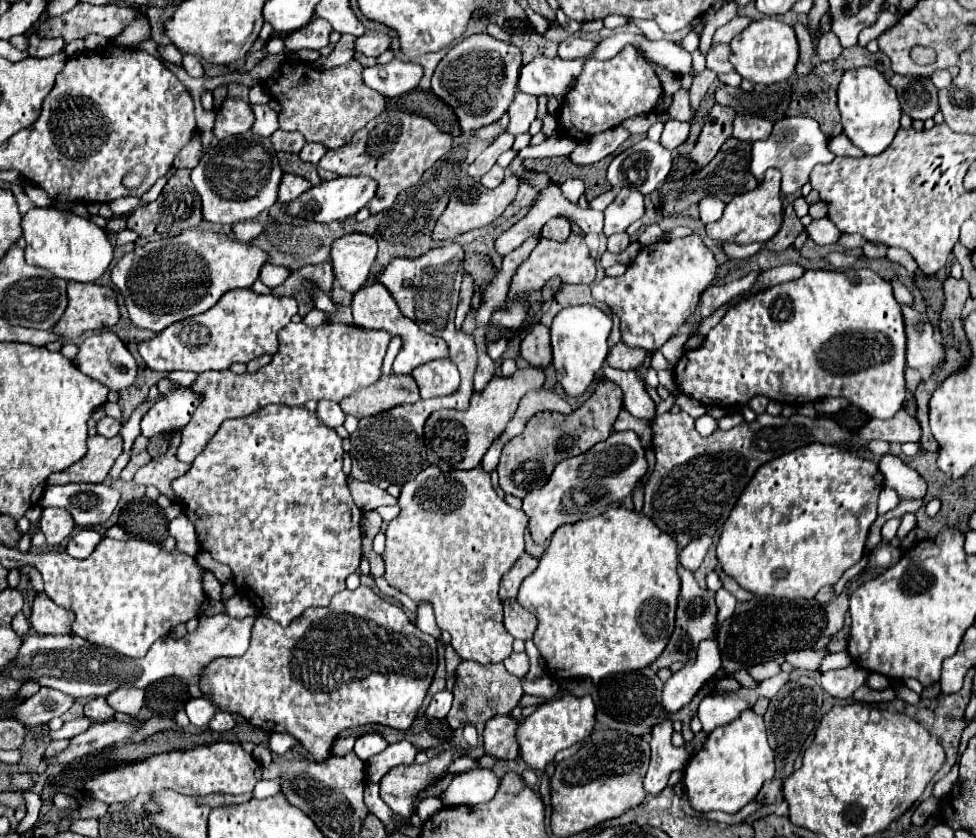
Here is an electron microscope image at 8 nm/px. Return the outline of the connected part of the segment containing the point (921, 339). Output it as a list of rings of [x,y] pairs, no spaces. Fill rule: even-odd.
[[[901,305],[901,313],[905,317],[907,367],[913,367],[913,369],[941,367],[943,359],[945,359],[945,349],[941,343],[935,341],[933,325],[931,325],[927,313],[921,313],[909,305]],[[919,325],[925,325],[925,329],[919,329]]]

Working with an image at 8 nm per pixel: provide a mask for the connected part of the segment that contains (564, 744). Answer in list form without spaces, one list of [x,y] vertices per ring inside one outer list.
[[[565,695],[561,699],[553,699],[549,703],[539,705],[527,719],[521,721],[519,731],[517,731],[517,741],[521,749],[521,757],[531,769],[543,771],[547,763],[555,759],[555,755],[561,749],[571,747],[573,743],[579,743],[581,739],[589,737],[595,729],[595,705],[589,695],[585,697],[575,697],[575,695]]]

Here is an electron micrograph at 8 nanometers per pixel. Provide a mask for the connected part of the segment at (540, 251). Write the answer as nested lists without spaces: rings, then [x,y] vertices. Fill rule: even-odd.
[[[571,231],[567,241],[541,239],[537,243],[537,247],[531,251],[531,255],[513,273],[511,283],[509,283],[509,291],[505,297],[505,307],[493,311],[489,325],[499,327],[499,329],[501,327],[505,327],[505,329],[523,327],[527,311],[529,311],[529,295],[533,291],[539,291],[553,277],[559,277],[559,279],[563,279],[563,283],[573,283],[573,285],[589,285],[595,281],[595,259],[591,257],[583,235],[577,235]]]

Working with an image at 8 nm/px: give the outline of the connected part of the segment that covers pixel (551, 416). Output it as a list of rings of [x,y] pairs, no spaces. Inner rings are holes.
[[[601,379],[593,395],[571,415],[561,415],[557,411],[535,413],[527,421],[523,433],[513,437],[509,443],[505,443],[501,451],[501,457],[497,463],[499,487],[505,493],[515,495],[519,499],[523,499],[525,493],[543,487],[559,461],[581,455],[589,451],[595,443],[605,441],[613,433],[613,423],[621,409],[623,409],[623,393],[619,385],[607,379]]]

